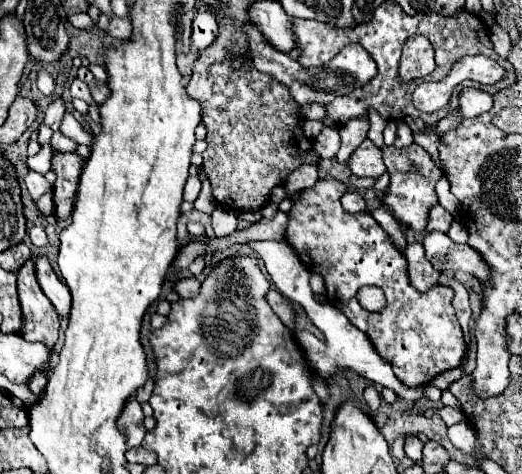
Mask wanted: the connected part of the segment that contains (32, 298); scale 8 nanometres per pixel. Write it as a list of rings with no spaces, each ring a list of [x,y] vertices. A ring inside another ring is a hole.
[[[31,259],[17,273],[17,293],[23,311],[23,325],[19,333],[27,341],[39,341],[53,349],[53,345],[57,343],[59,315],[55,307],[51,307],[51,301],[43,295],[43,291],[39,291]]]

